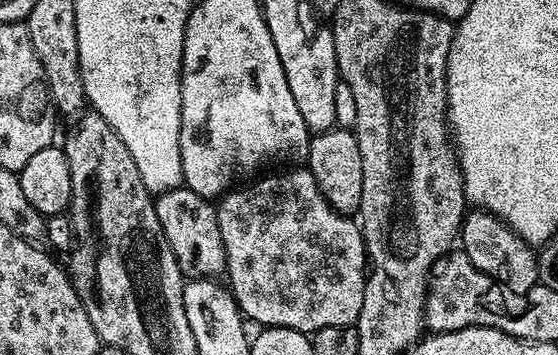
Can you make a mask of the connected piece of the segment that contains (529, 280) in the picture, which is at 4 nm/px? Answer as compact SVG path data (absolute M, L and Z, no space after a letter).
M475 209L466 216L461 231L461 243L467 246L466 258L481 273L485 273L500 287L508 287L513 293L525 293L540 282L536 252L524 243L506 223L496 219L489 211Z

